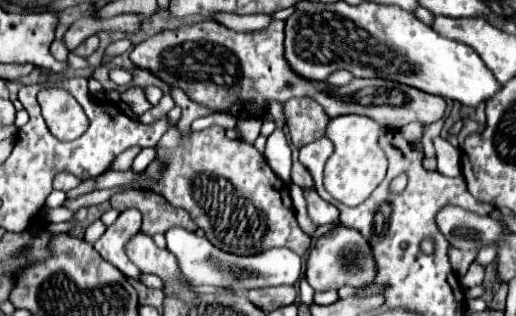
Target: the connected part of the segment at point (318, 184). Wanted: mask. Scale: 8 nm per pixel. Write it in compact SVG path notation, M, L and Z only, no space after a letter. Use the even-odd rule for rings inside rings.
M322 137L320 141L314 141L314 143L308 143L300 149L300 163L310 171L312 179L314 179L314 187L316 187L316 193L330 203L330 193L324 189L322 185L322 171L324 171L324 165L328 161L328 157L332 155L332 141L328 141L326 137Z

